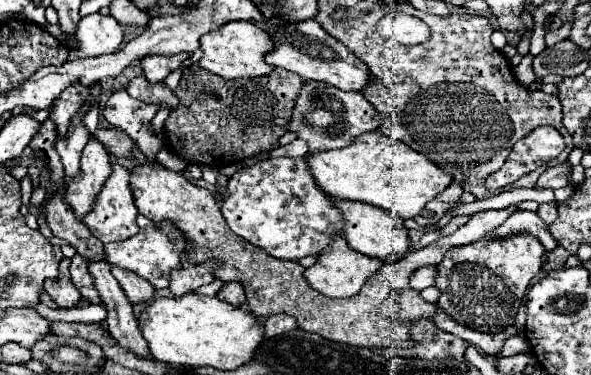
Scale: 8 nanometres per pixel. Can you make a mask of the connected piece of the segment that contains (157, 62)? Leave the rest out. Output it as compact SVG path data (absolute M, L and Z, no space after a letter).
M175 53L175 55L147 55L141 59L143 75L149 83L161 83L167 79L169 73L181 69L183 63L189 59L189 53Z

